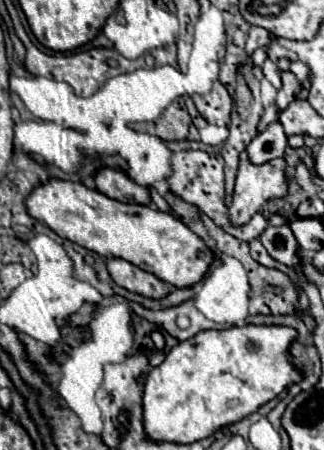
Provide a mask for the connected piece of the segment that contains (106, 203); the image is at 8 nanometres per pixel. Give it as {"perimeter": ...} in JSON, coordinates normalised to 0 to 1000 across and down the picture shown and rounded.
{"perimeter":[[[151,400],[83,440],[90,476],[145,498],[182,524],[299,560],[318,573],[373,573],[410,591],[491,613],[540,640],[590,640],[645,600],[664,560],[620,524],[583,511],[552,484],[435,453],[380,453],[336,436],[275,422],[250,404]]]}

